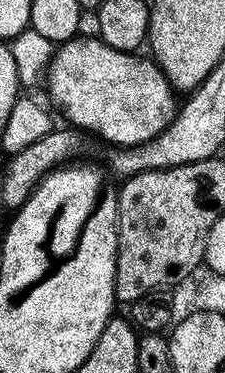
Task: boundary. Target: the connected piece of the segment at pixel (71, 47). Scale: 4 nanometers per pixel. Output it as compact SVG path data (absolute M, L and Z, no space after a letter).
M98 37L68 39L54 50L47 68L49 95L61 106L74 128L94 131L106 139L106 144L118 147L136 147L138 143L151 141L177 116L178 100L173 100L175 89L152 58L140 59L140 54L113 49Z

